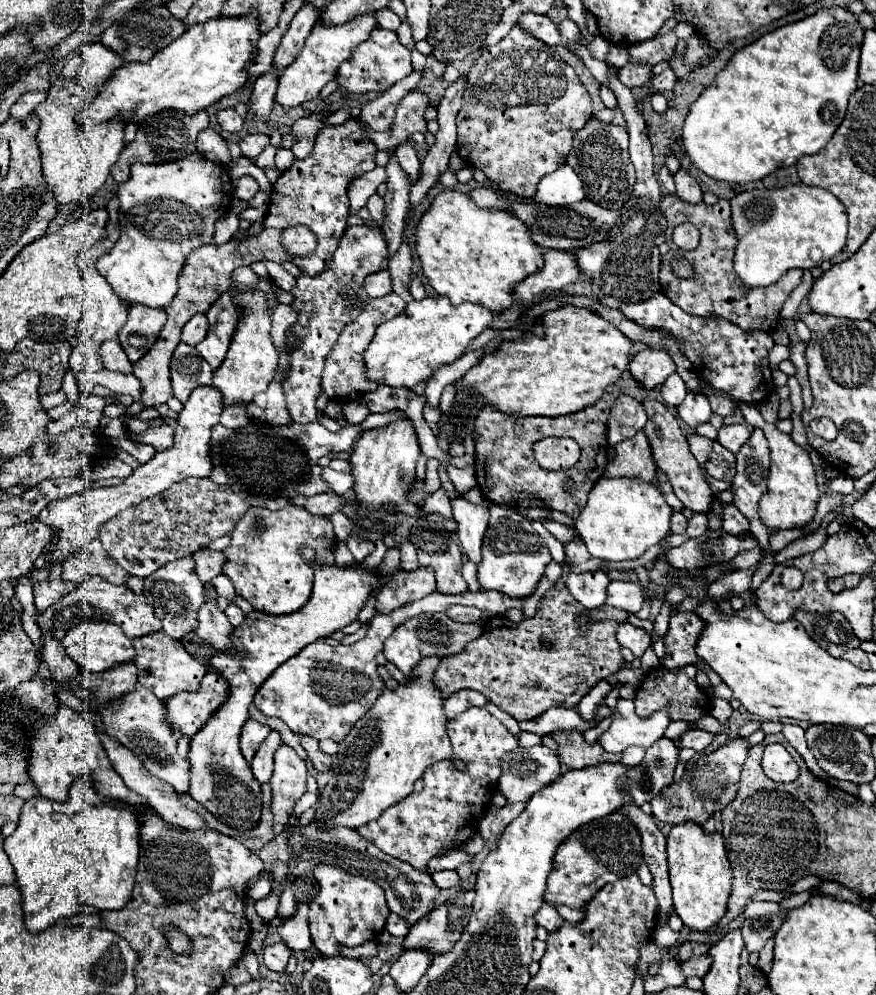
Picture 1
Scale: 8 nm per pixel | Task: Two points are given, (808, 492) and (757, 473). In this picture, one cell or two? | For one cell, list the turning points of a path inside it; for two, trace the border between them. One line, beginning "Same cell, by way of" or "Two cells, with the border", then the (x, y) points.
Two cells, with the border (754, 429), (762, 430), (765, 433), (770, 450), (768, 490), (766, 494), (763, 494), (758, 503), (759, 518), (767, 527), (767, 530), (770, 531)

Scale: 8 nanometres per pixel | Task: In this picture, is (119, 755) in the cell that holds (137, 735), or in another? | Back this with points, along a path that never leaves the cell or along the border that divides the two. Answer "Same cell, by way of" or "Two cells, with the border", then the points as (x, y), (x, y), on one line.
Two cells, with the border (106, 733), (111, 738), (114, 738), (114, 741), (119, 742), (119, 744), (131, 750), (133, 754), (136, 754), (141, 759), (145, 768)

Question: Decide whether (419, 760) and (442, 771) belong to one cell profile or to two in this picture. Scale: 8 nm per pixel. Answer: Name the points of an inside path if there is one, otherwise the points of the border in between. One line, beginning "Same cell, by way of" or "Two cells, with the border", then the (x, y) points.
Two cells, with the border (422, 779), (425, 770), (433, 766), (433, 764), (443, 760), (455, 761), (452, 744), (447, 734), (448, 721)

